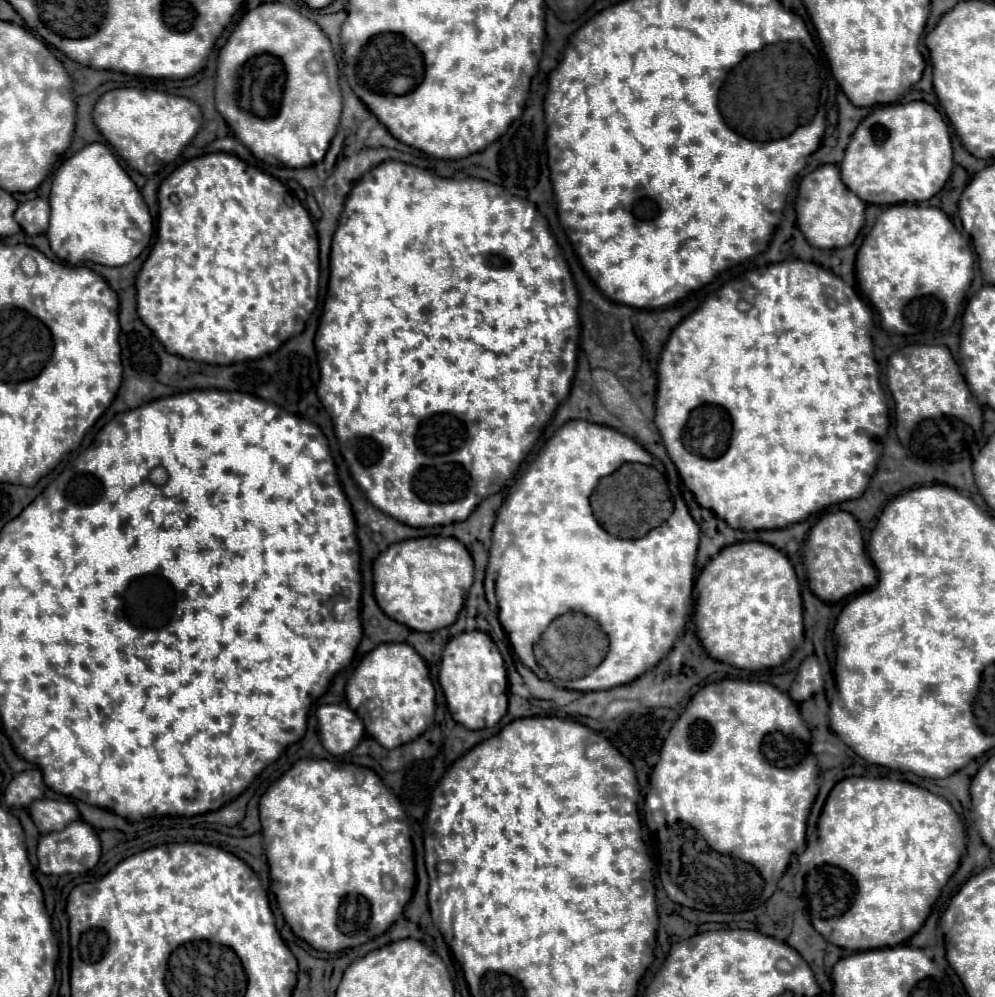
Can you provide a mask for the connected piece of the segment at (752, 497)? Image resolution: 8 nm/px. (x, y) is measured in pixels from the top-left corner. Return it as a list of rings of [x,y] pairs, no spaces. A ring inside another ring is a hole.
[[[794,258],[748,270],[743,273],[742,282],[741,276],[731,279],[720,290],[708,295],[700,308],[696,308],[674,328],[658,362],[656,426],[662,434],[662,442],[670,460],[678,472],[682,468],[682,480],[694,492],[702,508],[712,510],[718,518],[726,520],[732,528],[738,530],[774,530],[802,522],[814,512],[820,512],[832,504],[856,500],[864,494],[882,452],[882,436],[888,430],[888,408],[884,402],[884,390],[878,380],[878,366],[872,358],[874,350],[868,332],[870,326],[872,320],[868,304],[860,298],[848,296],[842,278],[814,262],[802,262]],[[740,301],[750,302],[752,307],[738,307]]]

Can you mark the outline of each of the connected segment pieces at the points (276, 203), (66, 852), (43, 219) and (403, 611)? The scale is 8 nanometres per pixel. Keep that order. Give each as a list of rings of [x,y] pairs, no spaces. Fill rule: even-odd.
[[[214,152],[214,154],[187,160],[174,170],[174,174],[170,174],[160,184],[158,188],[160,216],[158,216],[156,250],[152,248],[148,260],[142,264],[142,270],[136,278],[136,300],[140,320],[154,332],[154,336],[164,344],[164,348],[170,354],[178,354],[182,358],[208,362],[208,364],[236,364],[244,360],[256,360],[258,356],[264,356],[266,352],[274,352],[286,340],[298,336],[304,330],[304,324],[317,304],[320,278],[319,243],[308,210],[298,200],[294,200],[294,204],[290,206],[286,198],[288,198],[288,188],[280,180],[276,180],[270,174],[260,172],[254,166],[248,166],[238,156],[226,154],[226,152]],[[172,194],[178,196],[178,204],[170,200]]]
[[[76,820],[68,824],[62,832],[44,834],[38,842],[38,868],[44,874],[70,874],[70,872],[88,872],[100,860],[100,840],[96,830],[84,822]]]
[[[34,198],[18,206],[14,212],[16,222],[22,226],[22,230],[30,236],[44,234],[48,228],[48,218],[50,218],[50,206],[48,200],[44,198]]]
[[[424,536],[402,540],[388,546],[374,560],[374,598],[378,606],[386,616],[416,632],[434,632],[454,624],[472,580],[472,556],[456,538]]]

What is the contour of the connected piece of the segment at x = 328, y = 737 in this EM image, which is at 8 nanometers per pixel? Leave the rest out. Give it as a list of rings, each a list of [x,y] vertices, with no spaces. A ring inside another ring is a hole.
[[[322,704],[316,716],[322,744],[334,756],[350,752],[364,736],[362,720],[344,704]]]

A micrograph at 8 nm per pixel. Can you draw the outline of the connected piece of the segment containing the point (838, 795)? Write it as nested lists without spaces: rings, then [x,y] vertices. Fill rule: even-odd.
[[[874,777],[874,778],[844,778],[842,782],[838,782],[836,786],[832,788],[826,800],[824,800],[824,804],[822,804],[822,808],[820,808],[820,812],[818,812],[818,818],[816,818],[816,822],[814,822],[814,830],[810,832],[810,818],[812,818],[812,810],[814,810],[814,805],[811,808],[811,813],[808,817],[807,821],[807,831],[806,831],[806,839],[807,839],[807,847],[801,855],[798,856],[798,862],[807,862],[809,868],[816,868],[816,866],[820,866],[824,864],[824,866],[820,866],[820,868],[816,868],[816,870],[812,870],[808,876],[806,876],[806,898],[808,898],[808,904],[810,904],[810,920],[812,920],[812,926],[828,940],[828,942],[832,942],[832,944],[836,944],[836,946],[840,946],[840,948],[846,948],[846,950],[870,950],[870,948],[886,948],[886,946],[898,946],[898,944],[904,944],[906,940],[910,940],[920,928],[922,928],[922,924],[924,924],[924,920],[928,918],[928,914],[930,914],[930,906],[932,906],[932,902],[934,902],[934,898],[938,898],[938,894],[940,894],[940,890],[946,886],[946,882],[948,882],[948,878],[956,872],[956,868],[958,868],[958,864],[960,864],[960,858],[962,858],[962,854],[964,854],[964,850],[966,850],[966,836],[964,836],[964,824],[960,822],[960,818],[958,818],[958,814],[954,812],[954,808],[948,804],[948,800],[946,798],[942,798],[942,796],[936,796],[936,794],[932,794],[932,792],[928,792],[926,788],[920,788],[920,786],[914,786],[914,784],[909,782],[900,782],[900,780],[892,780],[888,777]]]

